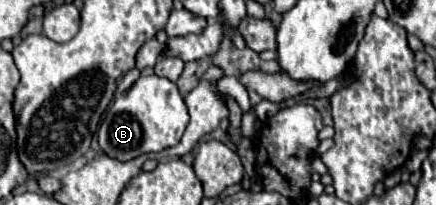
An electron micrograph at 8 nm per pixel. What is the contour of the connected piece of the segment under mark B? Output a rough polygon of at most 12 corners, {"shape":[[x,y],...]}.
{"shape":[[139,77],[99,125],[129,161],[177,145],[187,105],[175,83]]}

